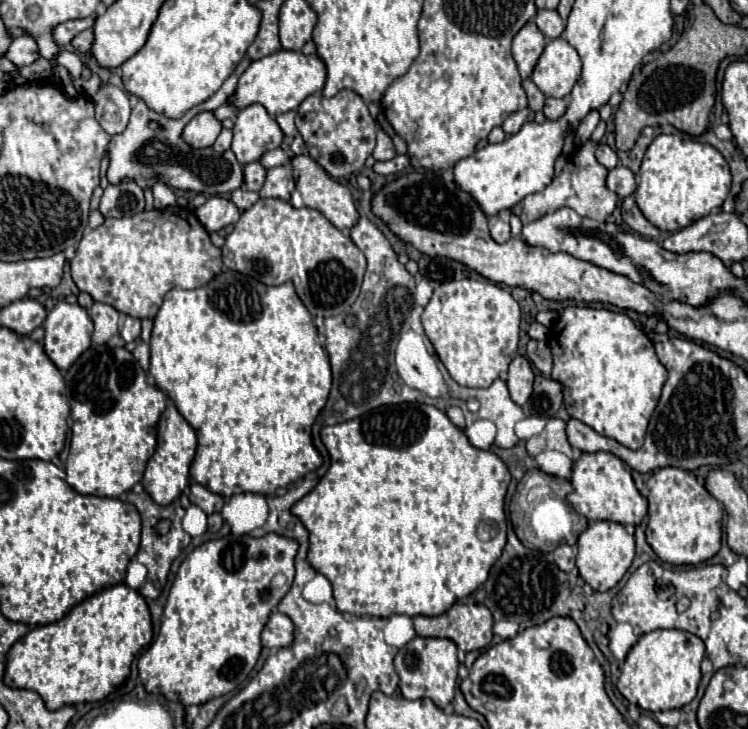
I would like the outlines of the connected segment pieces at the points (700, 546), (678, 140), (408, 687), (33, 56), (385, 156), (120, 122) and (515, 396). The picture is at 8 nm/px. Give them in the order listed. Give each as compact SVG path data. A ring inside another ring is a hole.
M678 467L656 469L646 481L646 499L650 501L646 541L662 561L670 565L696 565L720 551L724 509L694 475Z
M658 135L642 161L636 203L644 217L660 231L672 233L722 207L732 187L728 161L712 145L698 143L688 135Z
M414 637L408 645L404 645L394 657L394 667L400 677L400 691L406 699L422 699L428 697L436 707L444 709L454 699L456 679L458 679L458 657L456 643L450 639L424 639Z
M22 35L22 37L16 37L6 53L6 57L16 63L18 67L24 67L24 65L32 65L34 61L40 59L40 51L38 51L38 43L30 37L30 35Z
M378 129L378 141L376 141L376 149L374 149L372 155L374 155L376 161L390 161L390 159L396 157L392 139L382 129Z
M104 85L94 95L96 105L96 121L108 135L118 135L128 127L130 119L130 103L124 89L114 85Z
M518 355L508 369L508 389L510 389L512 401L518 405L524 405L532 395L532 385L534 385L532 365L528 363L526 357Z

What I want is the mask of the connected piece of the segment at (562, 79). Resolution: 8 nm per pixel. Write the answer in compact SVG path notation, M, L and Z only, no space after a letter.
M562 37L552 39L538 65L534 67L532 81L546 97L568 97L580 77L580 57Z

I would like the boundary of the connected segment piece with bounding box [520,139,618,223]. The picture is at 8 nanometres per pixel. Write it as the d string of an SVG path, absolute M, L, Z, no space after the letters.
M588 139L586 143L582 143L582 147L570 157L570 161L566 161L564 169L560 175L554 177L554 181L540 193L534 193L534 195L528 195L524 201L522 201L522 223L532 223L534 219L538 219L540 215L548 215L560 207L570 207L574 209L580 217L592 217L596 221L606 221L606 217L614 211L616 207L616 201L618 201L618 195L612 193L608 187L606 187L606 175L608 175L608 169L602 167L594 153L598 149L600 143Z

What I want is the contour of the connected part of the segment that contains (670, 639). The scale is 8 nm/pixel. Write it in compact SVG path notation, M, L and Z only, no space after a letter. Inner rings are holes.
M658 629L646 633L638 639L636 647L628 653L624 661L622 675L618 679L618 691L632 703L632 695L636 703L644 711L666 711L666 709L682 709L688 705L698 691L700 683L700 663L706 655L706 647L702 639L688 631L678 629Z

